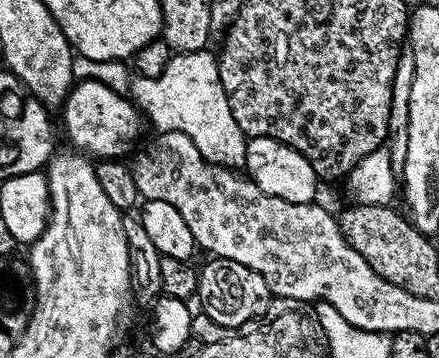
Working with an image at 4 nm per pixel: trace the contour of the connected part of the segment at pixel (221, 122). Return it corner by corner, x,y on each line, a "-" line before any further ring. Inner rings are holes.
209,48
195,53
174,53
168,67
158,77
133,78
128,90
145,120
155,125
155,130
180,131
196,143
196,151
214,165
225,165
235,171
246,164
246,134
240,131
236,119
232,119
232,107
228,107
228,95
220,83
218,58

